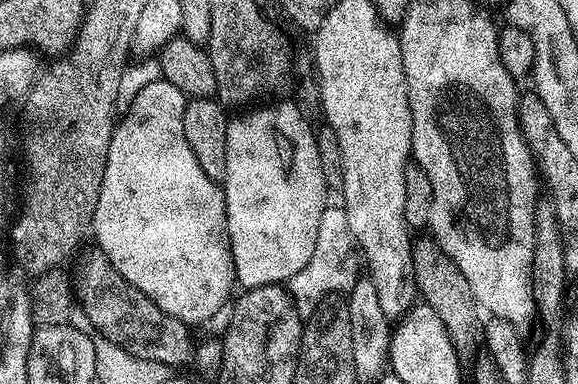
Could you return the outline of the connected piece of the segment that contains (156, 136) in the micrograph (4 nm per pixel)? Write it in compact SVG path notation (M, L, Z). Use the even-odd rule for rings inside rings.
M161 79L148 82L129 108L121 113L108 146L92 236L98 239L95 240L97 248L127 282L156 302L164 314L193 326L205 325L219 315L222 307L227 307L236 281L226 233L226 199L222 185L200 170L200 162L196 162L196 154L192 154L184 138L182 119L187 99L172 82Z

